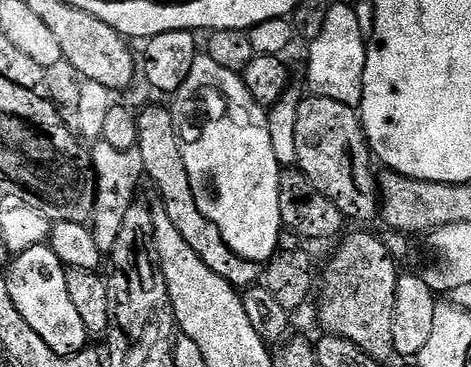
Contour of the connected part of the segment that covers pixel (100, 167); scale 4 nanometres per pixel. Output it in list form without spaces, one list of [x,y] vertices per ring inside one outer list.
[[[97,140],[91,147],[92,151],[89,150],[89,162],[93,170],[93,176],[95,177],[94,182],[96,184],[96,195],[95,205],[92,209],[92,218],[90,220],[90,226],[94,233],[95,241],[98,244],[98,249],[102,255],[111,254],[114,247],[114,242],[118,239],[118,232],[122,229],[122,222],[126,219],[126,213],[129,212],[135,204],[136,199],[134,195],[136,189],[145,176],[145,165],[143,164],[143,156],[140,147],[134,146],[128,151],[115,149],[113,145],[104,141]]]

